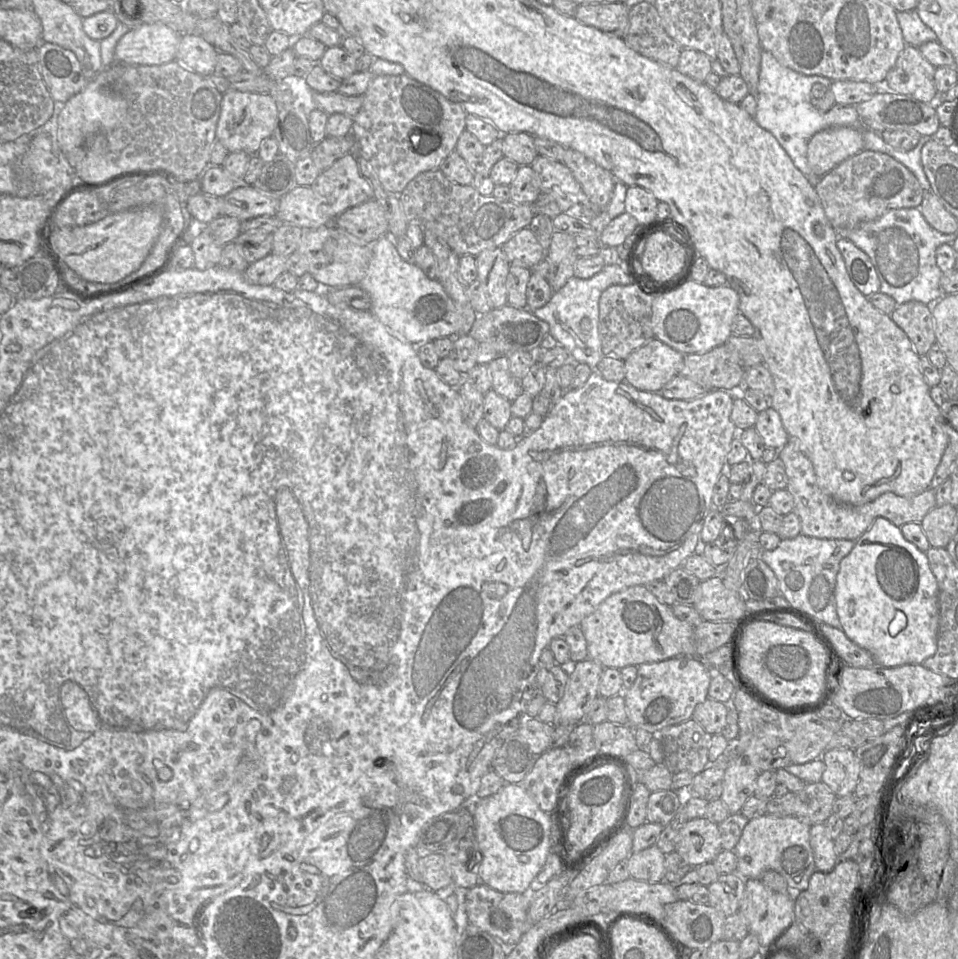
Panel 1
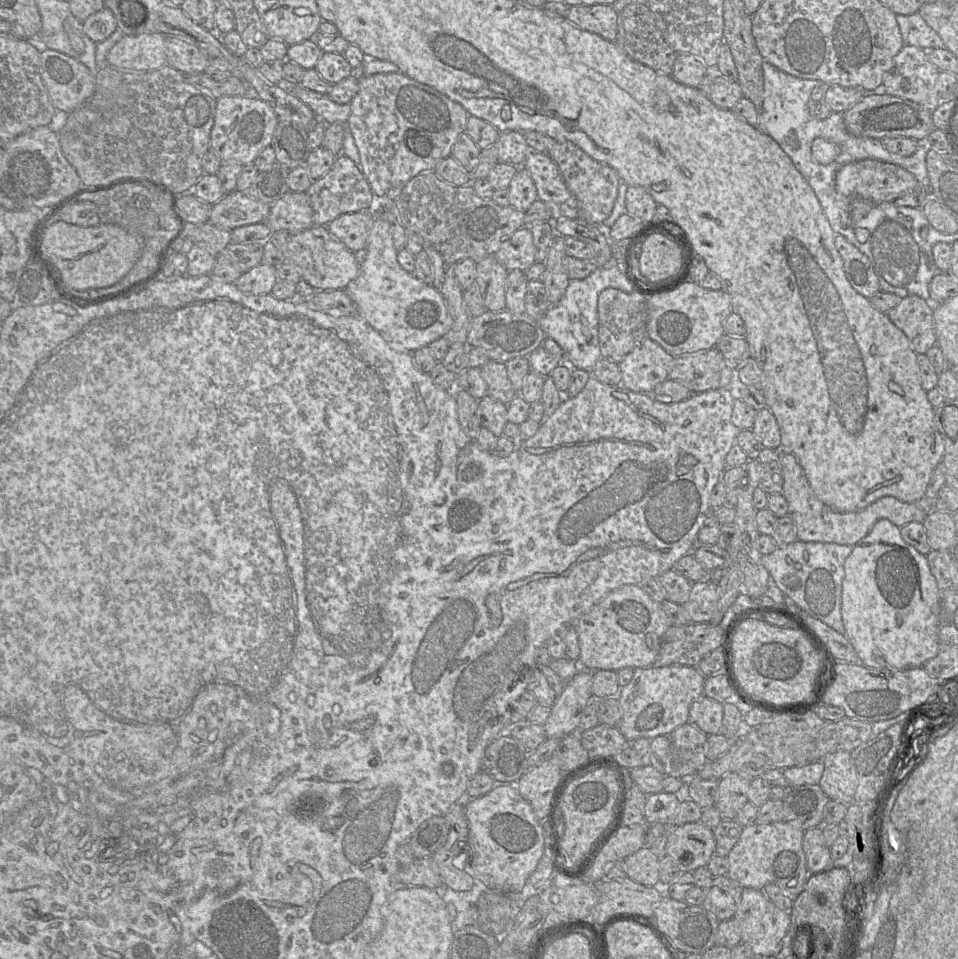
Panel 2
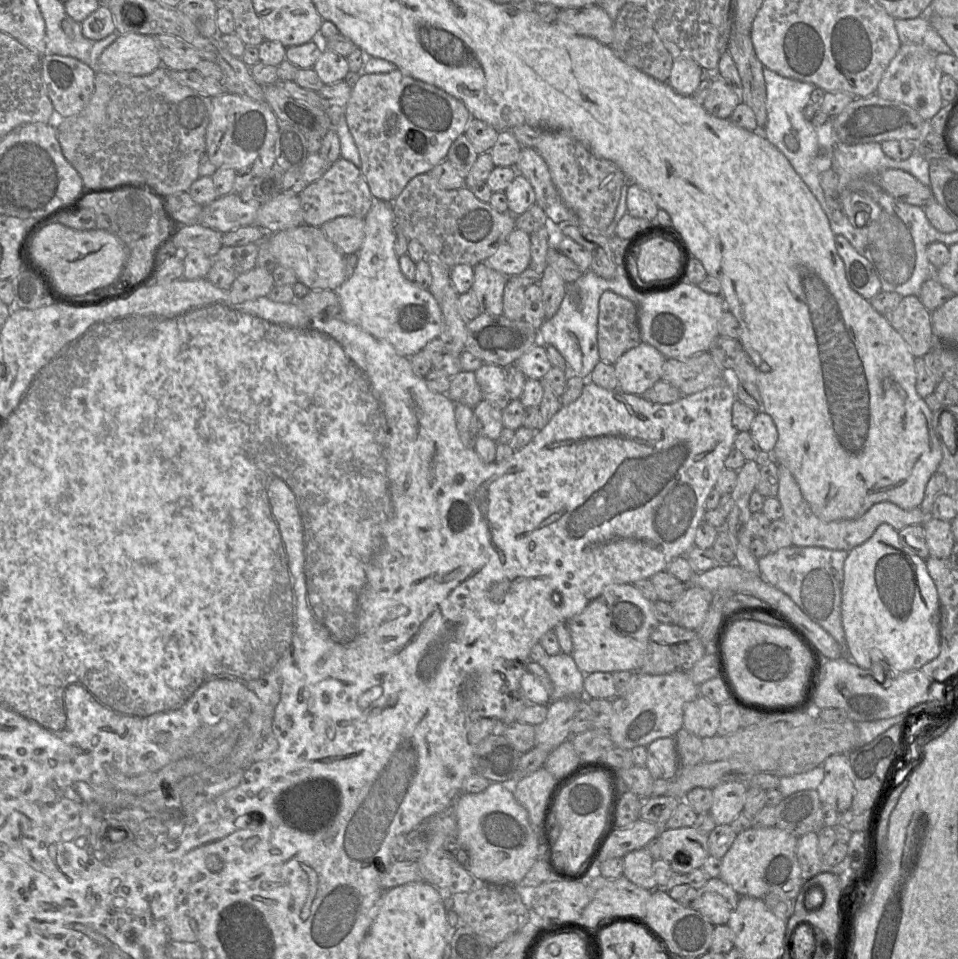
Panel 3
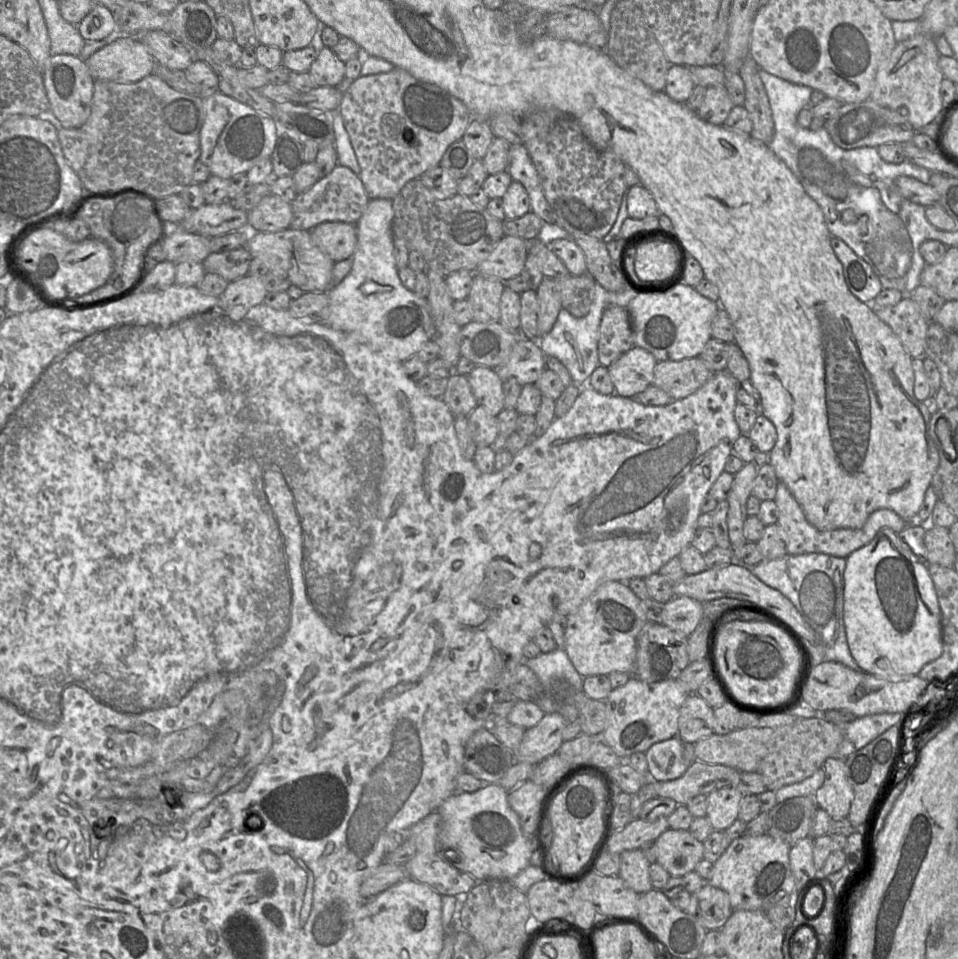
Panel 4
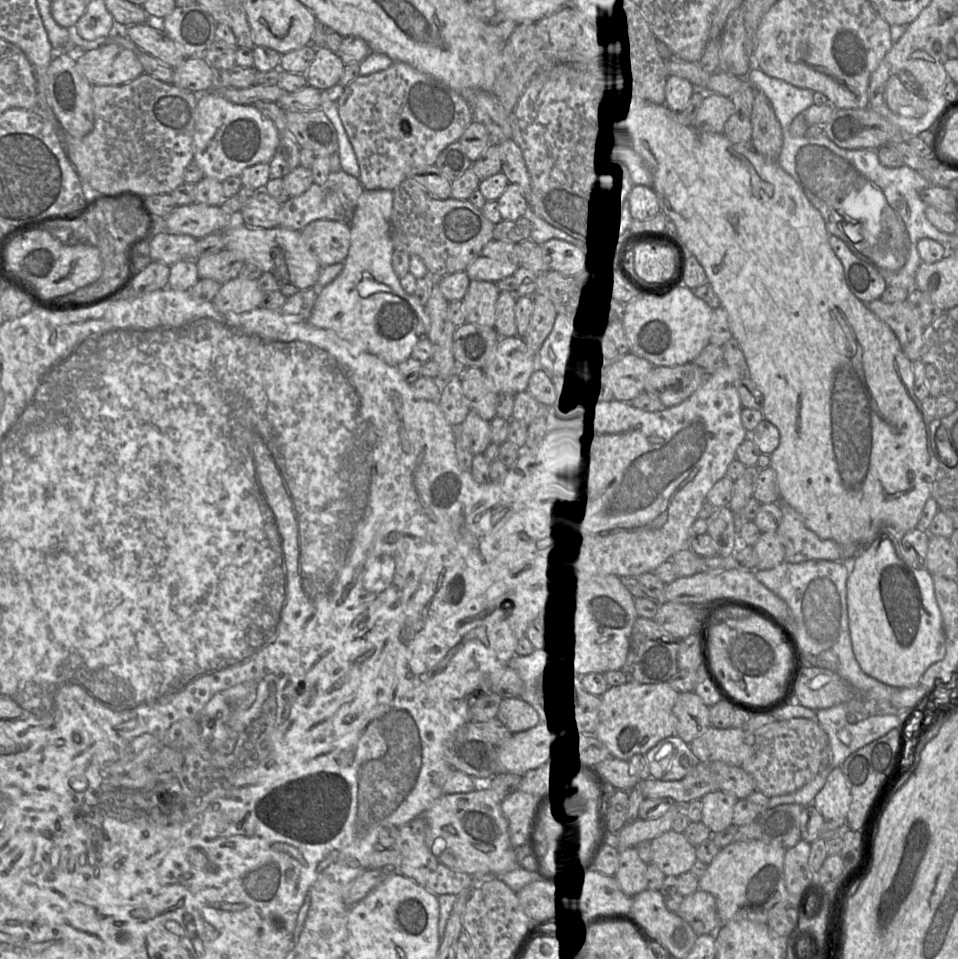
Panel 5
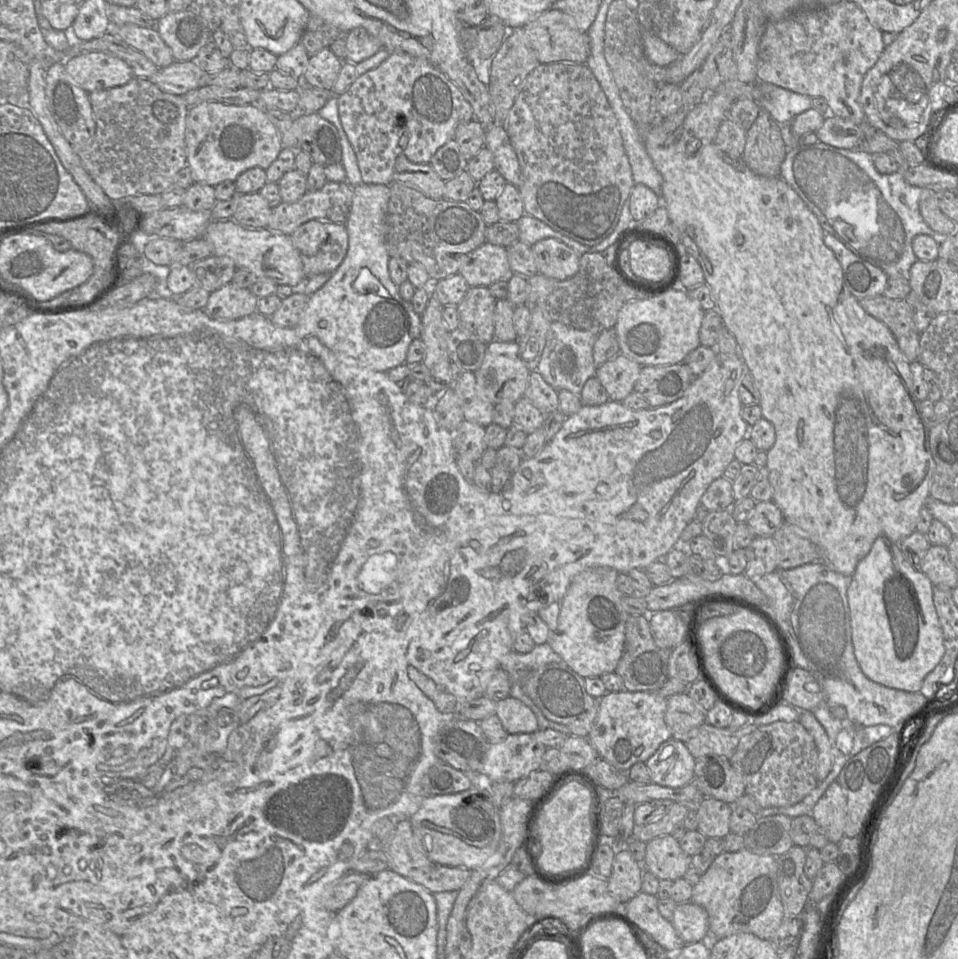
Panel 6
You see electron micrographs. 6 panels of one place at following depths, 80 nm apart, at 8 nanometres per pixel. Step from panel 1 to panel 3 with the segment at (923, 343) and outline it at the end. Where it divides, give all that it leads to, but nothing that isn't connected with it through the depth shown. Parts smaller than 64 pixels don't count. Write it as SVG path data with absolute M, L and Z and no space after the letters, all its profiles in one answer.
M917 296L902 297L899 305L883 316L902 336L914 357L923 357L931 350L931 312Z

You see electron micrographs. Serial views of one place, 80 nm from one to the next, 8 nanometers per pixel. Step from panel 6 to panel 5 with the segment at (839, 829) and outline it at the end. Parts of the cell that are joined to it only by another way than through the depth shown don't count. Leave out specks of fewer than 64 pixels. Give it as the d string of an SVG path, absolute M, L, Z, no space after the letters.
M835 767L827 776L825 785L815 796L812 805L826 821L846 824L851 804L851 793L841 767Z

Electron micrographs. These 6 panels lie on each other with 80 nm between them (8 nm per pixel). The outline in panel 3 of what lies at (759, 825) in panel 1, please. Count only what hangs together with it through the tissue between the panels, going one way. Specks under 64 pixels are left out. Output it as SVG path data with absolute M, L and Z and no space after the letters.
M778 827L749 828L739 833L733 844L721 859L720 876L739 896L763 899L767 894L774 893L789 899L796 899L804 881L797 858L799 837Z

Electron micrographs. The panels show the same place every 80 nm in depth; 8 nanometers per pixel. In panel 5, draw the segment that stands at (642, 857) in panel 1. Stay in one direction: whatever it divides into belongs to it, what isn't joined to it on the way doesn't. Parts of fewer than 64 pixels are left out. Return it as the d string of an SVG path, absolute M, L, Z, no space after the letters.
M634 847L619 850L619 867L615 878L620 889L628 896L647 889L645 864L639 857Z

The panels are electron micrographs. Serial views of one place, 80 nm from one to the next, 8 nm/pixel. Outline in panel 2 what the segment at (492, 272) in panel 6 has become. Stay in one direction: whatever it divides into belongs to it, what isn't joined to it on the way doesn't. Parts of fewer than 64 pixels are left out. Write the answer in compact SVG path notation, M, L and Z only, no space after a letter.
M522 227L515 231L493 255L508 271L526 271L536 262L536 246L529 228Z

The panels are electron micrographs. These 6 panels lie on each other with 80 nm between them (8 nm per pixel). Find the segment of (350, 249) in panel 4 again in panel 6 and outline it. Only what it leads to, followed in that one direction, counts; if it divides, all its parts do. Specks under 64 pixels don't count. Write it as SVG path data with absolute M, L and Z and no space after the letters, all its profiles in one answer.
M313 219L299 226L290 236L300 252L307 278L321 273L333 273L348 250L345 224Z

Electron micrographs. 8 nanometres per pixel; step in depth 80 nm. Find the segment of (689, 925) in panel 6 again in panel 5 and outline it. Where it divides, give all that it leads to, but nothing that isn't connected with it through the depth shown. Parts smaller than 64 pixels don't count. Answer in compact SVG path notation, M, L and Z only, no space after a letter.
M700 889L685 896L676 913L690 924L698 936L715 934L721 926L715 897Z

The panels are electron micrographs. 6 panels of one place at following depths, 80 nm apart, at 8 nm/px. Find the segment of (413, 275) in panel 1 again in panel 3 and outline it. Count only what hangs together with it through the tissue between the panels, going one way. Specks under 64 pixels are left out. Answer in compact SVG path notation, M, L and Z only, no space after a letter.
M375 200L364 220L364 240L357 252L357 264L345 282L335 290L341 300L341 317L375 338L390 343L399 354L411 357L429 341L439 338L443 328L441 308L429 289L421 288L415 281L408 280L401 271L399 257L394 250L395 218L391 203Z

